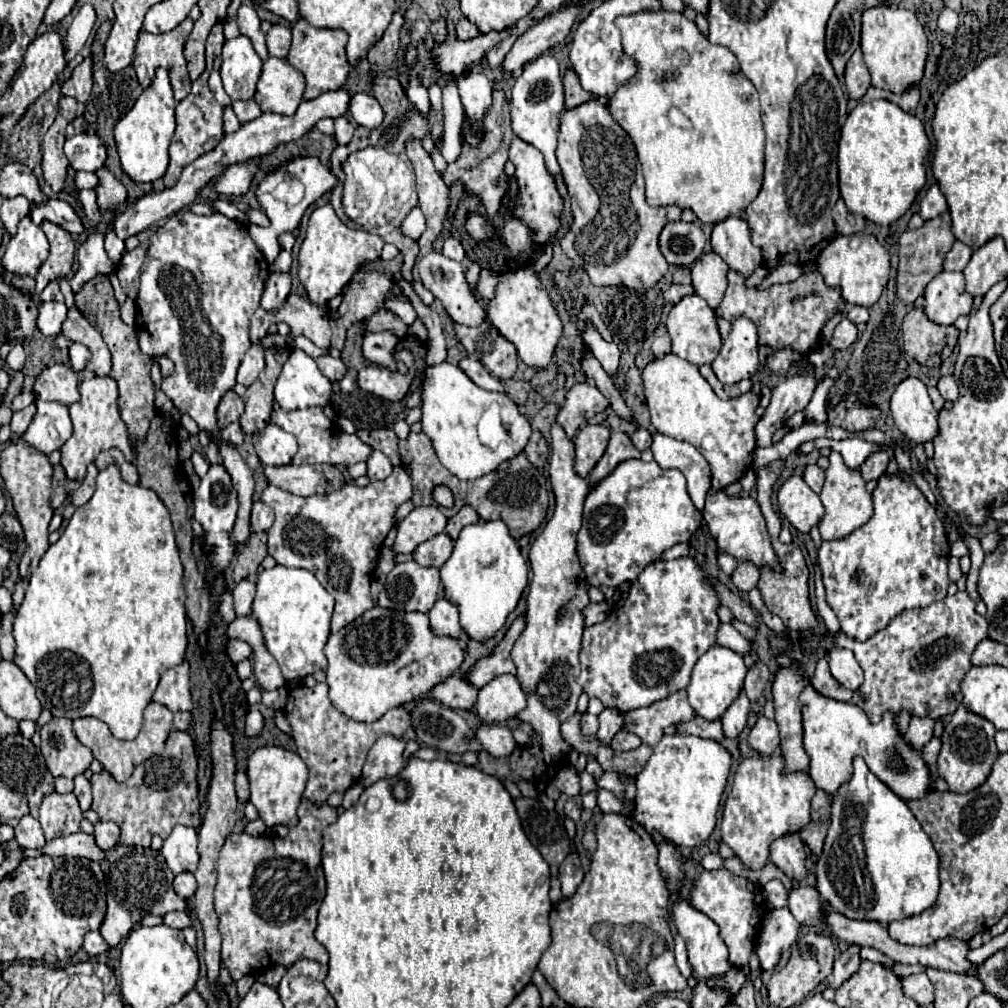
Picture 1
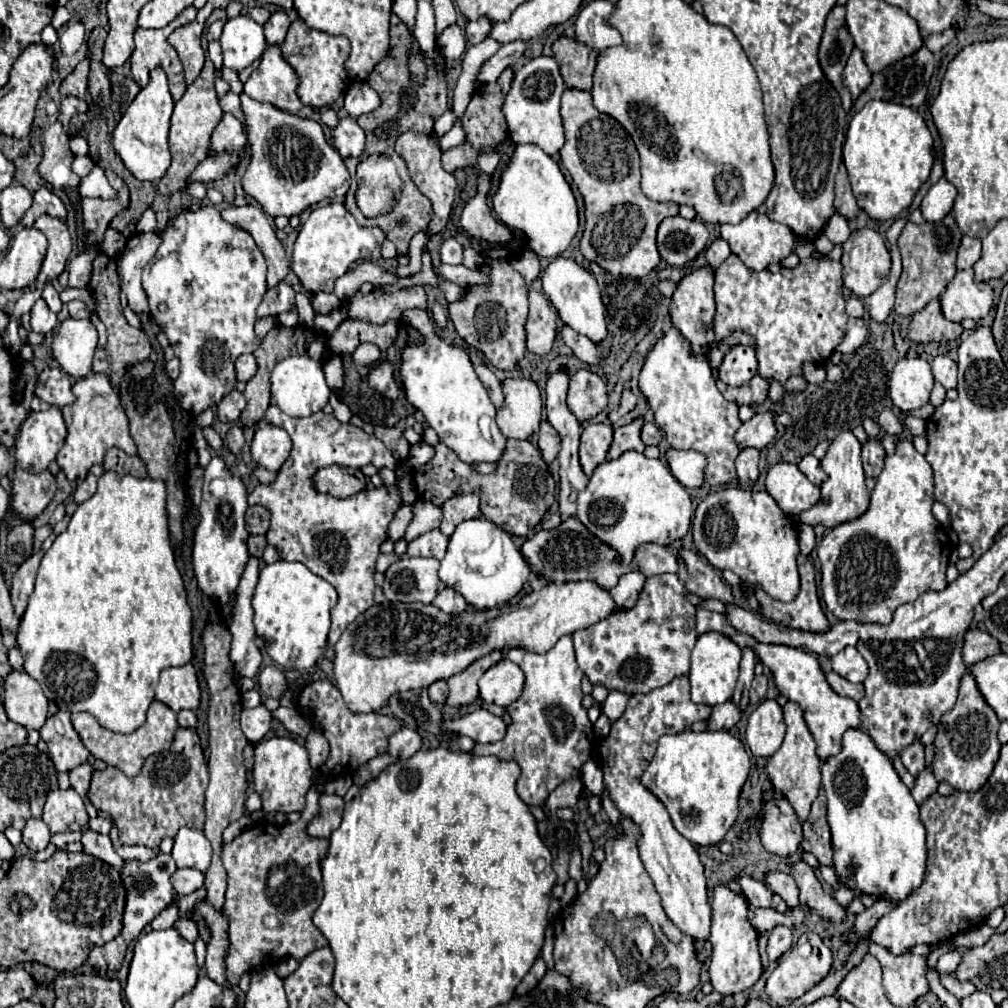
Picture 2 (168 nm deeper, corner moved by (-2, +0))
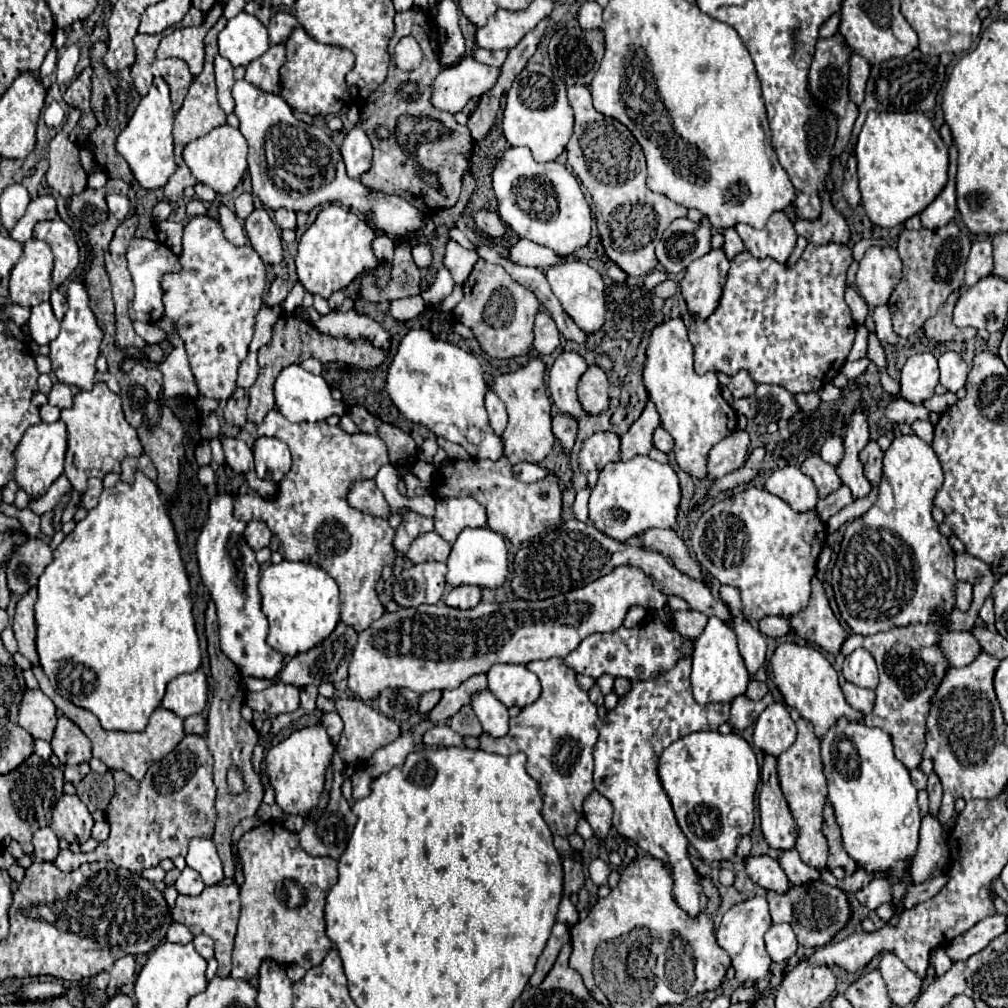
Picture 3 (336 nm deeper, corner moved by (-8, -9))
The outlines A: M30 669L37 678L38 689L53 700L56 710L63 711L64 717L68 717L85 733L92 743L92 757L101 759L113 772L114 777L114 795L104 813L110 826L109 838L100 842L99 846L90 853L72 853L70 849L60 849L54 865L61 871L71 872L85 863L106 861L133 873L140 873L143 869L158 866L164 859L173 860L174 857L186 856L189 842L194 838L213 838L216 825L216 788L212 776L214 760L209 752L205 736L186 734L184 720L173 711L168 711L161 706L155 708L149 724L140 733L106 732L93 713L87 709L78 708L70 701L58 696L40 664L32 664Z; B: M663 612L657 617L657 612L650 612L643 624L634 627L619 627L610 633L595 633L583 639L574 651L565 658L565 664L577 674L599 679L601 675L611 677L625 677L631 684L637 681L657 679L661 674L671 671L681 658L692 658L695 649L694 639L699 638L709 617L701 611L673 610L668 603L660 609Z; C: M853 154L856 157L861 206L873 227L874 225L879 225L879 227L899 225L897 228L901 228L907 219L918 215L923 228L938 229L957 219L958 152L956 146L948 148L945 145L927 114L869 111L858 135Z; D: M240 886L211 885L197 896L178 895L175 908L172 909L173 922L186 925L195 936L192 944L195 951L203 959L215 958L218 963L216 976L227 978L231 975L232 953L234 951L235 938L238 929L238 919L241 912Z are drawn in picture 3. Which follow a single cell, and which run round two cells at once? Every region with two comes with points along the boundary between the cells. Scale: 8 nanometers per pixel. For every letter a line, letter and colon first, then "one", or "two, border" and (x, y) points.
A: two, border (185, 733), (163, 758), (156, 760), (147, 769), (140, 780), (122, 770), (113, 772)
B: two, border (674, 610), (672, 618), (675, 626), (693, 640)
C: two, border (948, 148), (947, 179), (935, 198), (918, 215)
D: two, border (195, 935), (197, 933), (204, 934), (213, 942), (214, 957)

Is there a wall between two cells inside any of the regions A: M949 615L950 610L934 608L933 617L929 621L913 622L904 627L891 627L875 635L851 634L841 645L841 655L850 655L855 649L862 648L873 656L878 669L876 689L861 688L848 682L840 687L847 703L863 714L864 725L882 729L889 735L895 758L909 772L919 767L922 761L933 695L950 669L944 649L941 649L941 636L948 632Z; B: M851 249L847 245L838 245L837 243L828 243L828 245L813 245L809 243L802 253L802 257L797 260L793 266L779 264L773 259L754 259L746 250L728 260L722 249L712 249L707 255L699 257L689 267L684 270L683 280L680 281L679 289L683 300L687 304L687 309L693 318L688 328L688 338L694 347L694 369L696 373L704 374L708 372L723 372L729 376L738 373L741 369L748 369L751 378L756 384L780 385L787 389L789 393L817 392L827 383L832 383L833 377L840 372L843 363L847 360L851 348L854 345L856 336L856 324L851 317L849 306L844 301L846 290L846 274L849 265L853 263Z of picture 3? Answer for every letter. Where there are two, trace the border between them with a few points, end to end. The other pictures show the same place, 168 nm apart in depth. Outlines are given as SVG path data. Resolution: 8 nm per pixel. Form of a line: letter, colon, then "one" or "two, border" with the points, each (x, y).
A: two, border (874, 690), (873, 708), (864, 716)
B: two, border (730, 260), (726, 281), (722, 287), (718, 305), (703, 321), (693, 319)

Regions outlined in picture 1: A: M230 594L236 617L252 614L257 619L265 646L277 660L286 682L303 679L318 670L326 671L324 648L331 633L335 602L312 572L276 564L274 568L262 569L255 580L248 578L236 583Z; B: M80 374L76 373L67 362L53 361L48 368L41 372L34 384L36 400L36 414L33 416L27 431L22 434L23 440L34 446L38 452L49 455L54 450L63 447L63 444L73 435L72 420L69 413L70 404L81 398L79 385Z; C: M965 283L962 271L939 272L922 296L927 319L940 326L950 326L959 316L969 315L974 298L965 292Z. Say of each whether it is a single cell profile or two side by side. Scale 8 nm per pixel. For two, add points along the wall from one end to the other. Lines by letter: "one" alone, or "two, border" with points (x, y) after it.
A: two, border (255, 580), (253, 597), (251, 613)
B: two, border (37, 399), (54, 400), (64, 403), (67, 407)
C: one

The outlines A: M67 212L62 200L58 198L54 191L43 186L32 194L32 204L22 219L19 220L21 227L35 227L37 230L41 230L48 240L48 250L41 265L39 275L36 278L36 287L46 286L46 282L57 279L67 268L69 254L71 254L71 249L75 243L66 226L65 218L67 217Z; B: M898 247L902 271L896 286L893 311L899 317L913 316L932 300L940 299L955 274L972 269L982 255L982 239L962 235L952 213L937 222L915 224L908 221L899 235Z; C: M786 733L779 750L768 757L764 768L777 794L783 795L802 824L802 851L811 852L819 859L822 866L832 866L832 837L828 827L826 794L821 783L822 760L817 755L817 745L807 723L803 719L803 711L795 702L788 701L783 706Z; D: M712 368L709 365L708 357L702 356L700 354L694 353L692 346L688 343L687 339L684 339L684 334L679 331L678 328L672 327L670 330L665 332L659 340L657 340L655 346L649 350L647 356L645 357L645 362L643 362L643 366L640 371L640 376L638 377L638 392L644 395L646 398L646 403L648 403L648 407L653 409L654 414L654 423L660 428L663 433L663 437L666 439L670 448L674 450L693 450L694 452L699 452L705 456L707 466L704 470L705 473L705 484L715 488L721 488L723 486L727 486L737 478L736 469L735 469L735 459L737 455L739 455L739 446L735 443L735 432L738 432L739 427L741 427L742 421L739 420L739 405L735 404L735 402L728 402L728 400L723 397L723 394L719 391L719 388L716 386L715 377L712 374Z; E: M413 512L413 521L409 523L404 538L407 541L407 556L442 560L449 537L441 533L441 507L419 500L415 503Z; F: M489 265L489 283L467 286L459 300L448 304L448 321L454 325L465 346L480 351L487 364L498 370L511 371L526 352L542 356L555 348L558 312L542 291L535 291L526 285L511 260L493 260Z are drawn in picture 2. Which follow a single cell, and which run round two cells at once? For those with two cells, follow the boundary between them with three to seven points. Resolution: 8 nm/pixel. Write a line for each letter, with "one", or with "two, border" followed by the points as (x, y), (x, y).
A: two, border (64, 221), (59, 217), (42, 214), (32, 224), (33, 226)
B: two, border (962, 235), (955, 258), (955, 269), (957, 271)
C: two, border (822, 787), (818, 790), (811, 803), (807, 818), (802, 824)
D: one
E: two, border (439, 528), (434, 527), (407, 541)
F: two, border (530, 289), (527, 294), (527, 317), (525, 323), (525, 346), (528, 350)

